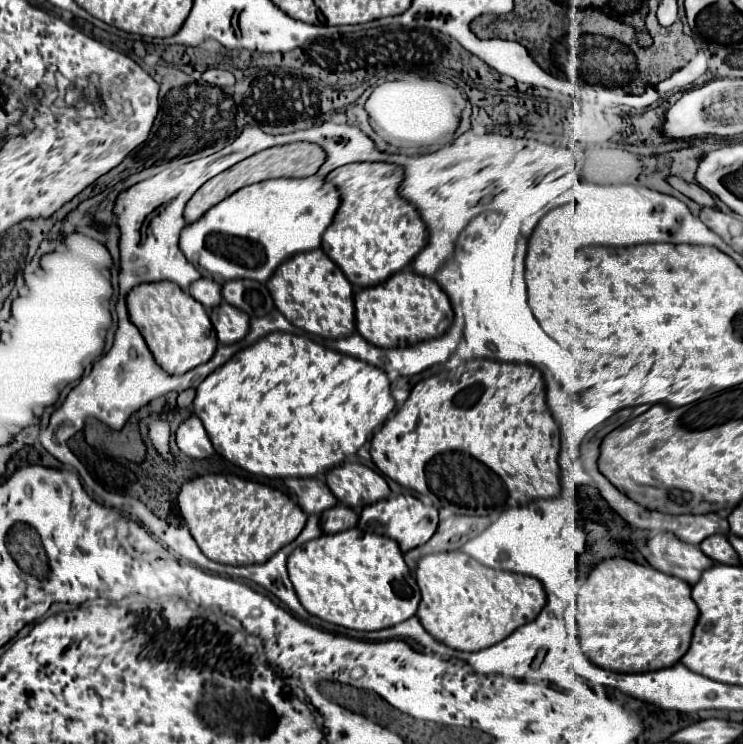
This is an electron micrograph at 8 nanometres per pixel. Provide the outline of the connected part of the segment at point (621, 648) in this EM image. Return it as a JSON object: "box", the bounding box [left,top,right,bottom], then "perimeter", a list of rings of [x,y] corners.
{"box":[576,559,698,673],"perimeter":[[[606,559],[578,589],[576,619],[582,651],[592,663],[618,673],[646,673],[670,667],[686,655],[698,609],[682,579],[628,559]]]}

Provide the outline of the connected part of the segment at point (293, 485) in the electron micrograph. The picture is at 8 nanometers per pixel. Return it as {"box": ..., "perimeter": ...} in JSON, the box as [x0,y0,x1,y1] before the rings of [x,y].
{"box":[286,477,338,515],"perimeter":[[[316,477],[286,479],[286,485],[296,495],[296,501],[302,507],[302,511],[308,515],[322,513],[338,503],[322,479]]]}

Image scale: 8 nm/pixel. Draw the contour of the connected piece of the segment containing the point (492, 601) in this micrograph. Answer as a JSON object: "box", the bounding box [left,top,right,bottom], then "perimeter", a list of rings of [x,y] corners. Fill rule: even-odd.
{"box":[416,551,546,651],"perimeter":[[[462,551],[422,557],[416,567],[416,581],[422,591],[416,617],[436,641],[458,651],[480,651],[500,643],[520,625],[534,621],[546,605],[546,591],[538,579],[494,571]]]}

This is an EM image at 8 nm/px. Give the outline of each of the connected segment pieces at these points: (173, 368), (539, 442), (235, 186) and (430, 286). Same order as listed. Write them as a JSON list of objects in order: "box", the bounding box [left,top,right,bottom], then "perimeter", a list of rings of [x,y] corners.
[{"box":[126,281,218,375],"perimeter":[[[170,281],[142,283],[128,293],[126,305],[128,305],[130,321],[138,327],[156,363],[166,373],[182,375],[206,363],[214,355],[218,347],[218,339],[214,335],[214,327],[210,323],[206,309],[188,293],[184,293],[178,285]]]},{"box":[370,359,562,519],"perimeter":[[[472,359],[452,371],[420,381],[400,411],[374,434],[370,445],[372,461],[386,477],[428,495],[438,509],[448,507],[456,515],[486,515],[498,519],[510,507],[526,505],[538,497],[556,497],[562,491],[560,467],[556,463],[560,429],[546,405],[542,373],[526,363]]]},{"box":[184,141,326,223],"perimeter":[[[298,141],[298,143],[288,143],[288,145],[278,145],[278,147],[270,147],[264,149],[258,155],[252,155],[248,159],[244,159],[242,163],[236,163],[232,169],[226,169],[222,175],[216,175],[210,183],[204,183],[194,195],[192,199],[186,203],[184,209],[184,219],[186,223],[194,223],[200,215],[204,215],[210,207],[214,207],[216,203],[220,203],[222,199],[226,199],[228,195],[236,193],[238,189],[258,183],[258,181],[266,181],[266,179],[276,179],[276,177],[310,177],[314,175],[320,165],[326,161],[326,153],[320,145],[316,143],[308,143],[308,141]]]},{"box":[354,269,454,347],"perimeter":[[[410,269],[394,273],[380,285],[360,289],[354,295],[356,329],[372,345],[378,347],[406,347],[420,341],[440,337],[448,331],[454,319],[454,311],[448,295],[440,285]]]}]

